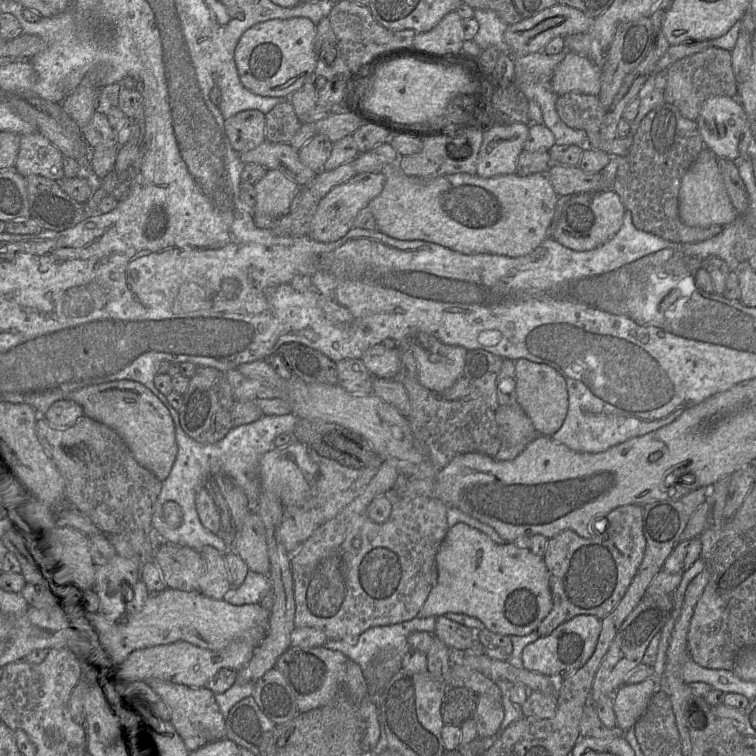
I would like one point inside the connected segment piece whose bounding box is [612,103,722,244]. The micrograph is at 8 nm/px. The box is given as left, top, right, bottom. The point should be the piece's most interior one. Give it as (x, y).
(666, 144)

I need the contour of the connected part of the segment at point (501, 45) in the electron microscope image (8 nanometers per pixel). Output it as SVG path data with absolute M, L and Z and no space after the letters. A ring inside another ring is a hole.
M475 9L474 18L479 24L479 29L473 40L480 49L495 46L501 52L510 54L510 48L504 41L504 33L509 25L489 9Z

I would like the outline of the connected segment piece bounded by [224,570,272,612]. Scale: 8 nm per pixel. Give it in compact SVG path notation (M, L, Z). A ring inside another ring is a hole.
M248 571L243 583L230 589L224 600L232 605L261 603L271 612L272 600L270 597L270 583L267 574Z

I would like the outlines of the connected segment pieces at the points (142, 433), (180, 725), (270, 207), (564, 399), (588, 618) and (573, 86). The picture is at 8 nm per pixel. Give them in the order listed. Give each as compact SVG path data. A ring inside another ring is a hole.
M118 380L82 387L67 399L79 404L84 416L113 429L135 460L160 482L168 477L177 455L175 428L167 408L147 387L132 380Z
M161 681L135 684L148 685L152 689L152 691L156 695L158 695L160 699L164 702L168 714L168 723L177 732L177 734L183 742L185 749L188 752L194 752L211 742L226 737L225 718L222 715L219 706L215 700L215 695L206 686L195 688L183 684Z
M267 170L262 179L254 184L256 204L253 216L281 218L289 214L291 203L300 187L282 172Z
M518 359L515 362L517 404L529 417L539 435L551 437L563 425L568 411L568 391L564 378L552 367Z
M578 615L560 624L549 635L539 637L524 647L523 667L555 680L562 680L582 667L593 654L599 634L601 620L591 615Z
M567 51L553 72L551 87L557 95L578 92L598 96L601 88L601 70L588 58Z

